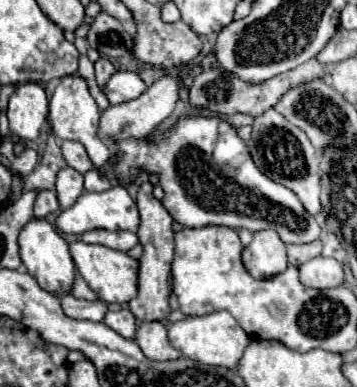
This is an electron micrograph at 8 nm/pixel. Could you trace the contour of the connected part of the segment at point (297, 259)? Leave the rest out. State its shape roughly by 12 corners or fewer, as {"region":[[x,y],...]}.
{"region":[[321,240],[289,244],[287,254],[299,266],[321,254]]}

